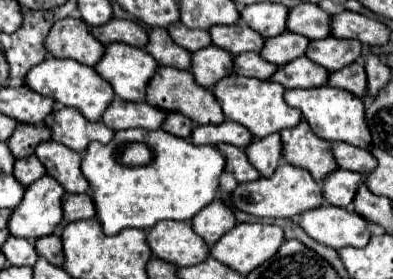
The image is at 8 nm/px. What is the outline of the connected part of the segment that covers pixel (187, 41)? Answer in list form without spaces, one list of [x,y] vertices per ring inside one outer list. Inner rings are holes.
[[[181,21],[173,23],[167,31],[171,33],[171,37],[175,39],[177,45],[185,47],[185,49],[191,51],[191,53],[211,45],[211,35],[209,35],[209,31],[203,31],[203,29],[189,29],[189,27],[185,27]]]

